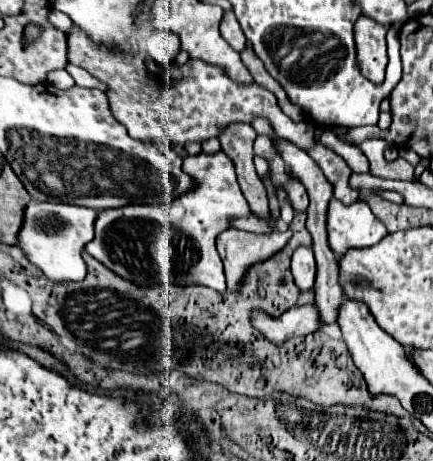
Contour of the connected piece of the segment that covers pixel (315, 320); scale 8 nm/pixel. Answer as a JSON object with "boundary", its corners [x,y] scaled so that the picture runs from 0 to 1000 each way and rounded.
{"boundary":[[[693,662],[665,670],[642,692],[610,688],[610,679],[582,679],[582,705],[610,722],[614,735],[647,748],[656,735],[711,727],[744,709],[739,679],[725,675],[725,662]]]}

